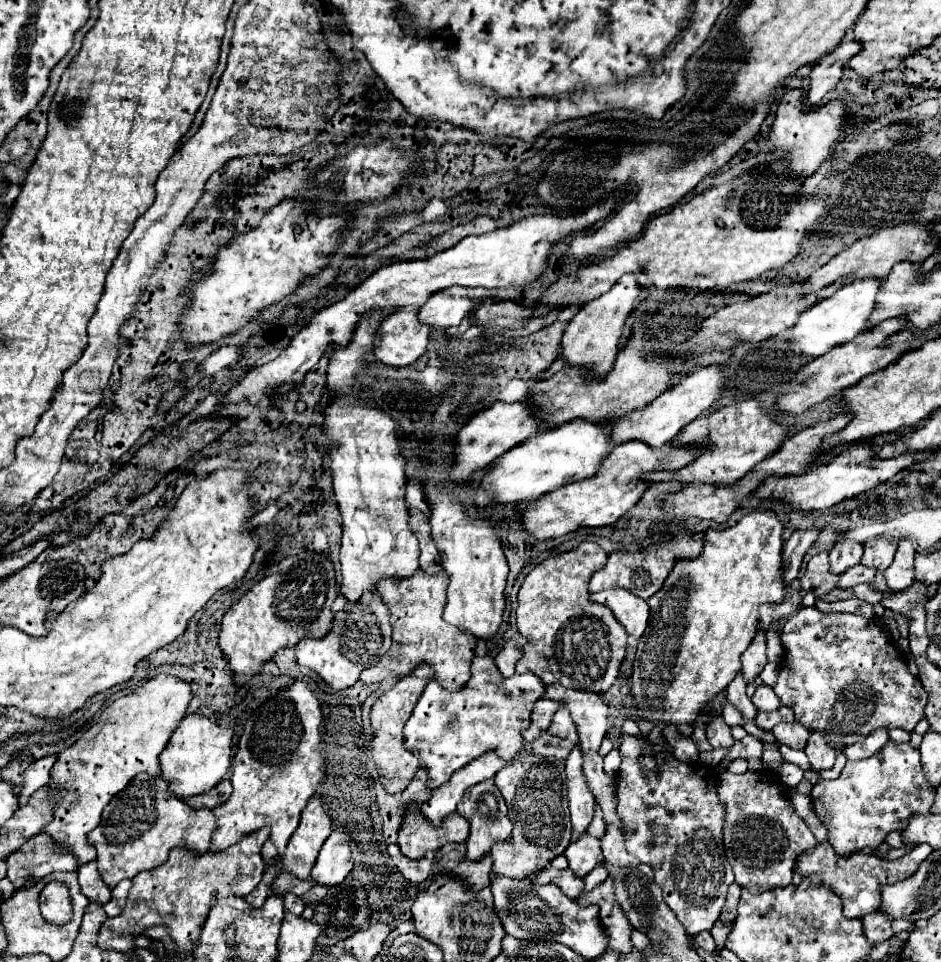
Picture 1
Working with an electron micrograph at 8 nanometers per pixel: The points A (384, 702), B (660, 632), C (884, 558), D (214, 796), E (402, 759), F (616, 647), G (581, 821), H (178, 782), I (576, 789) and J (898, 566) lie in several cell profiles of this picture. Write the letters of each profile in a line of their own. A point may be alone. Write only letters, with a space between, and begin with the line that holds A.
A E
B
C
D
F
G I
H
J

